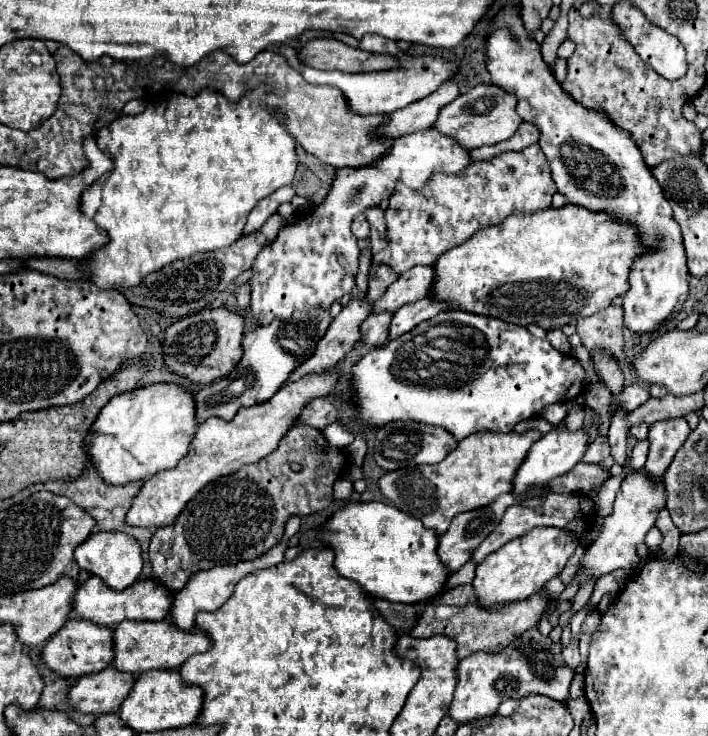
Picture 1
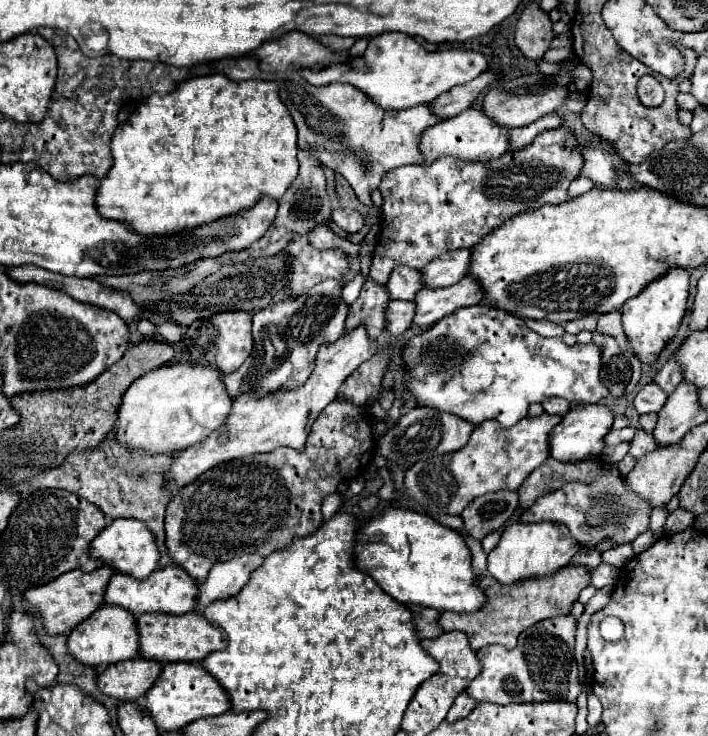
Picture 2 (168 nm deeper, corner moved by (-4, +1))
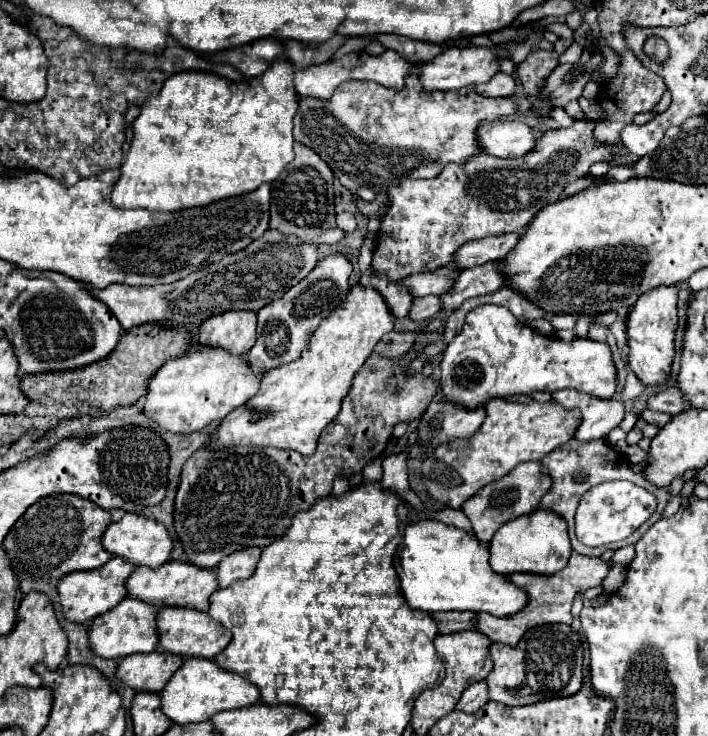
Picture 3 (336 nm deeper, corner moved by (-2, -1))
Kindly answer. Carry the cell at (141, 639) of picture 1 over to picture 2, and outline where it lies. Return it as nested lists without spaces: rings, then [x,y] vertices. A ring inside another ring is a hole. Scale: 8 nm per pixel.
[[[190,611],[182,617],[168,617],[168,613],[146,613],[138,617],[140,629],[140,655],[144,659],[152,659],[158,663],[174,663],[174,661],[188,661],[200,663],[208,653],[226,649],[228,637],[216,625],[212,625],[204,615]]]

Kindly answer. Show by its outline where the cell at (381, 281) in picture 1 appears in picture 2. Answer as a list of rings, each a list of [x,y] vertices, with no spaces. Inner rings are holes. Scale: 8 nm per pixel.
[[[402,265],[392,271],[386,287],[390,291],[390,299],[412,301],[412,297],[416,297],[416,293],[424,287],[424,281],[420,281],[420,271],[408,269],[408,265]]]

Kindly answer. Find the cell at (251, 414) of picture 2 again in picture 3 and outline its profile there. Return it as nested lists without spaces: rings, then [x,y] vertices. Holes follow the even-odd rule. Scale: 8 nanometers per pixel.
[[[352,285],[350,295],[346,297],[346,303],[338,311],[334,311],[334,315],[330,315],[330,319],[324,319],[320,323],[318,331],[314,331],[306,355],[302,355],[294,363],[268,371],[262,377],[260,391],[252,399],[248,399],[246,405],[232,411],[210,433],[210,439],[206,443],[210,447],[218,447],[218,449],[236,447],[236,445],[256,445],[256,447],[260,445],[260,447],[276,447],[276,449],[284,449],[284,451],[298,451],[304,457],[314,455],[318,437],[324,431],[324,427],[338,415],[340,403],[346,397],[346,393],[350,391],[354,373],[364,365],[364,361],[370,357],[374,345],[382,339],[382,335],[390,333],[392,327],[394,327],[394,319],[388,311],[386,303],[382,303],[382,295],[378,295],[378,291],[374,291],[374,289],[364,289],[364,287]]]

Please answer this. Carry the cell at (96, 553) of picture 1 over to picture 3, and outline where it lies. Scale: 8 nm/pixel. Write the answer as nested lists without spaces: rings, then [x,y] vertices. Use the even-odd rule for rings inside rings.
[[[126,513],[118,523],[110,523],[108,529],[104,531],[102,537],[102,547],[112,553],[122,557],[124,561],[132,563],[134,567],[150,567],[158,569],[162,563],[170,561],[170,551],[172,551],[172,539],[166,529],[162,529],[160,523],[154,523],[142,515],[136,513]]]

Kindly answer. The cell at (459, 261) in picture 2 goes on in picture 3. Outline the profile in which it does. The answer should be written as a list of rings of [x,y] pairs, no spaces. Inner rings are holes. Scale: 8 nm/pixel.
[[[518,233],[512,235],[498,235],[490,239],[480,239],[480,241],[470,241],[464,243],[452,257],[452,261],[458,265],[458,269],[468,269],[474,265],[484,265],[490,261],[496,261],[504,257],[518,241]]]

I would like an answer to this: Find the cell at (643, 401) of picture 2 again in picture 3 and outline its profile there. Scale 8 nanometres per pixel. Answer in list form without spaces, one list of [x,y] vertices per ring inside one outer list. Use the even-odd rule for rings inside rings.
[[[668,387],[660,393],[654,393],[650,399],[648,399],[648,409],[652,411],[662,411],[662,413],[670,413],[670,415],[678,415],[686,409],[684,401],[682,401],[682,395],[676,387]]]

